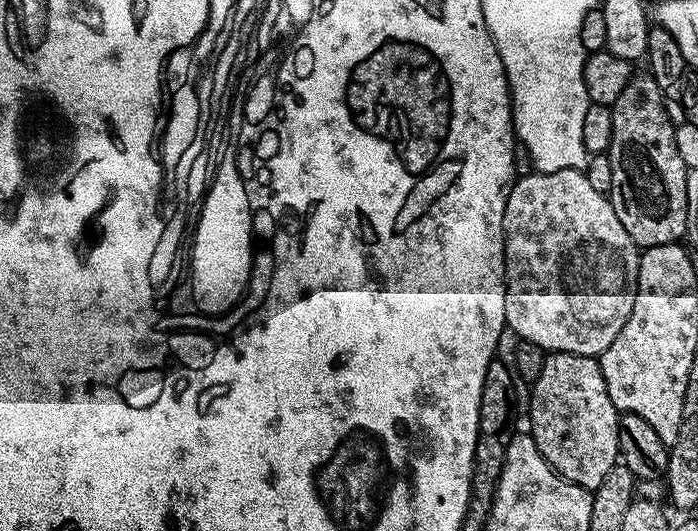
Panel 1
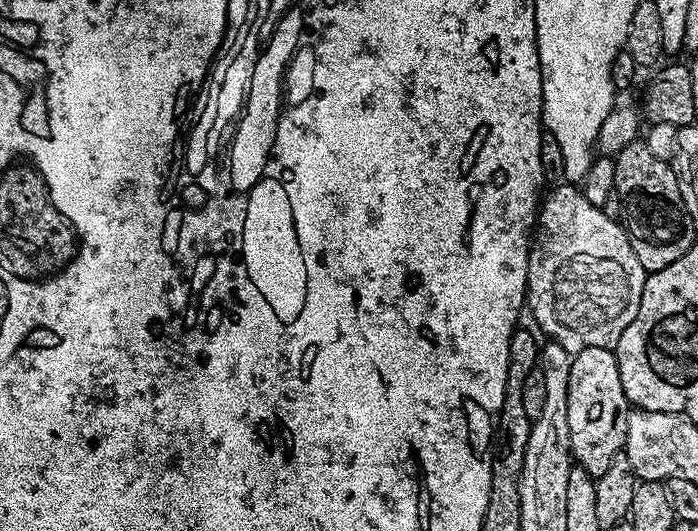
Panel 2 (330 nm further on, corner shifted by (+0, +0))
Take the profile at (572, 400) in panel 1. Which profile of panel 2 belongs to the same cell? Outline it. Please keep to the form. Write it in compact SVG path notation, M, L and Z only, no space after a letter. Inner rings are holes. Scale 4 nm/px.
M587 348L572 357L569 378L570 446L573 461L593 476L606 474L610 462L624 447L630 405L622 390L618 362L611 348Z

